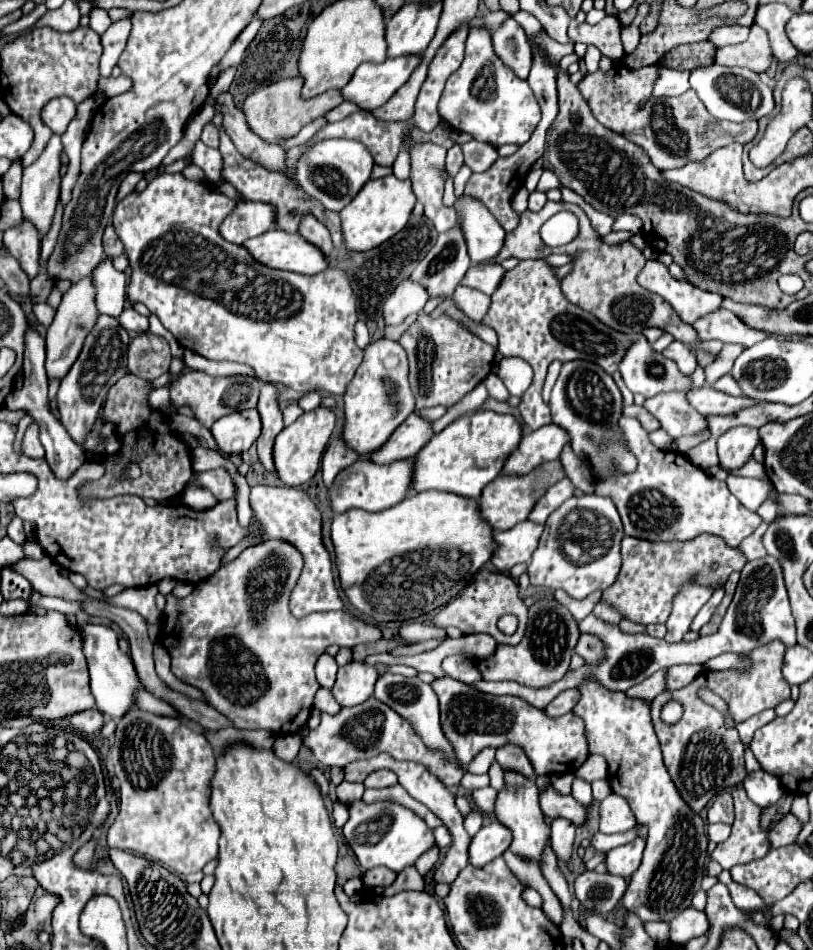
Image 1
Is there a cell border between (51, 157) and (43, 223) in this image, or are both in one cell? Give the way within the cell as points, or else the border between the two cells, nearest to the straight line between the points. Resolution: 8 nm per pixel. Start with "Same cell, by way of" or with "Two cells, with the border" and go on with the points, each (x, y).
Same cell, by way of (32, 211)

